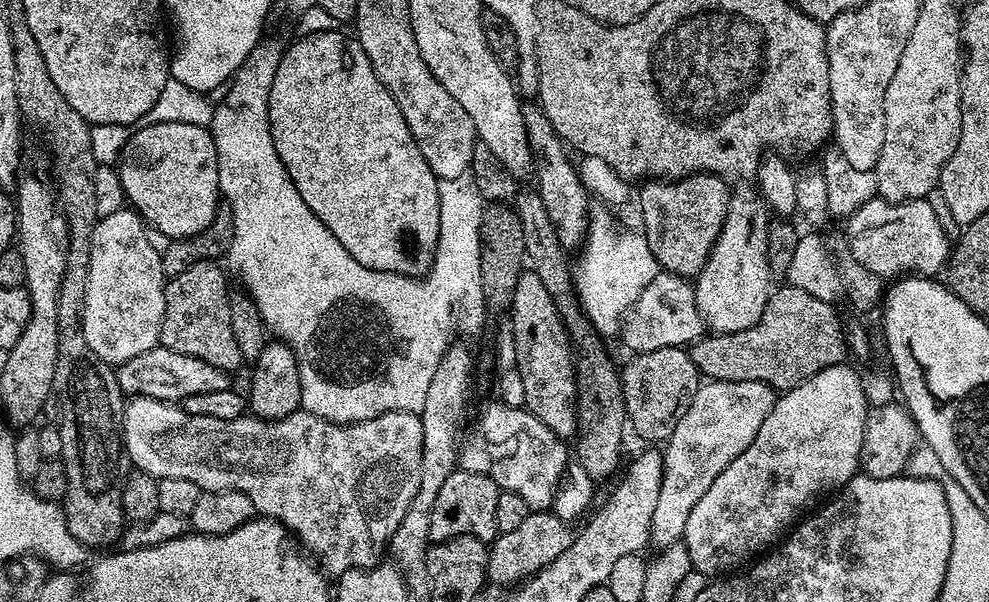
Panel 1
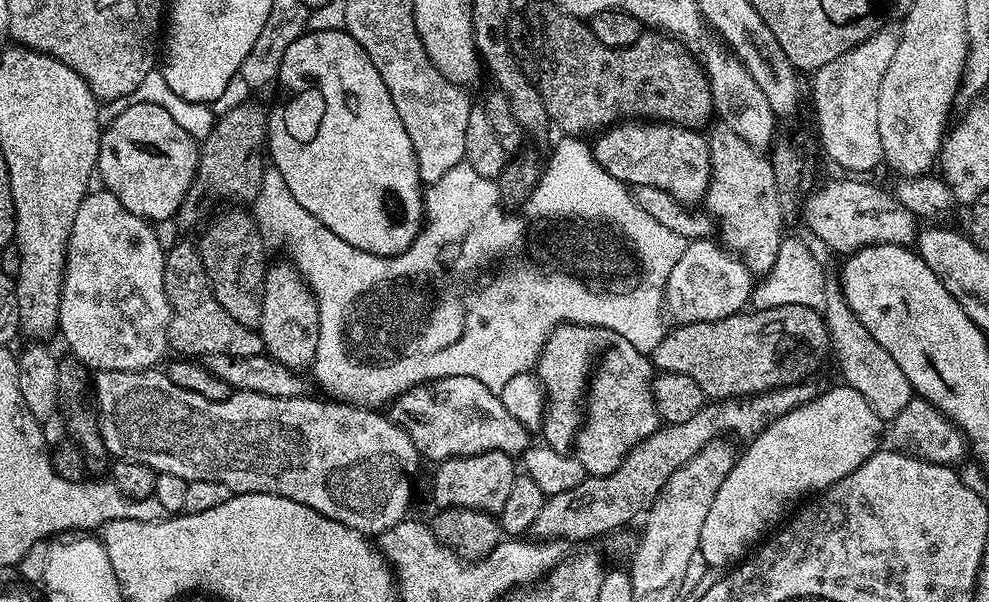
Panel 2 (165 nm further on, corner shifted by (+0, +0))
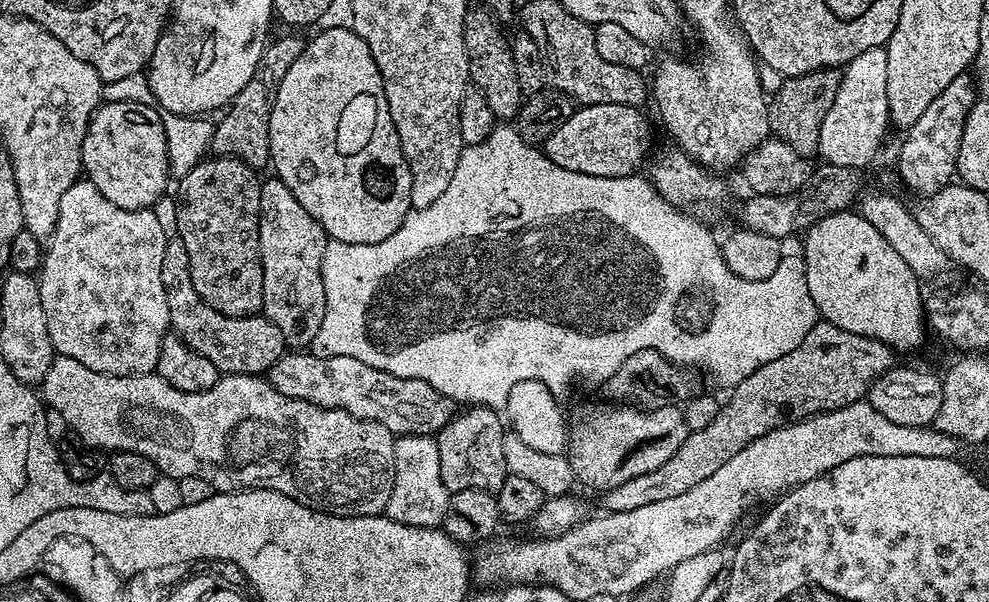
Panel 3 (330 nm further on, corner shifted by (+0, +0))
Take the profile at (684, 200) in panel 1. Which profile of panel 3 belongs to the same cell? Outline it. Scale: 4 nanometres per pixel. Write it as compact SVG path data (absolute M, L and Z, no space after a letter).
M585 104L577 107L542 145L544 155L566 170L602 178L635 176L649 159L652 132L639 107L631 104Z

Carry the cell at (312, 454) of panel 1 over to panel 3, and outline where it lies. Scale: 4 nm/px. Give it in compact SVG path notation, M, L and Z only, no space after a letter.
M57 354L52 360L50 370L42 385L42 399L48 408L58 410L62 418L66 418L69 429L79 436L84 444L91 448L113 452L133 452L146 454L150 462L154 462L157 473L172 476L180 481L182 478L202 478L210 482L216 492L242 492L245 488L265 488L278 494L286 494L286 498L294 498L304 508L312 508L315 512L325 512L331 516L378 516L387 513L390 502L390 490L394 490L394 450L397 437L384 424L370 422L362 418L354 418L354 414L346 414L342 410L314 406L310 402L302 402L298 398L286 398L286 394L278 394L267 379L260 376L229 376L221 375L213 388L198 394L190 394L182 390L174 390L170 382L155 374L146 376L107 376L101 372L82 366L82 362L74 362L74 358L66 358Z

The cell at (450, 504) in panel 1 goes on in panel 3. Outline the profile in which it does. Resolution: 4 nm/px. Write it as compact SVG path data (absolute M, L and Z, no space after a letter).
M468 406L463 410L465 412L457 411L452 421L435 437L438 446L438 462L442 466L442 482L450 494L462 490L486 490L495 494L502 486L504 479L508 477L506 454L502 450L502 438L506 431L505 421L495 408Z

